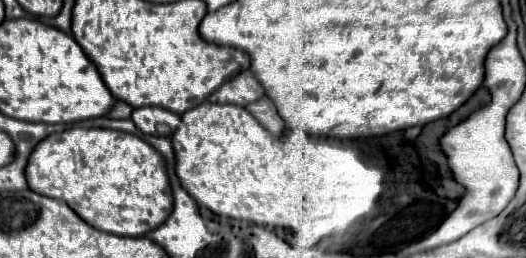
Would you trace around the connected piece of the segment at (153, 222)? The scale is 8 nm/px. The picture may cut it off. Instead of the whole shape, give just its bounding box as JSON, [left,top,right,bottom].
[26,127,170,237]

